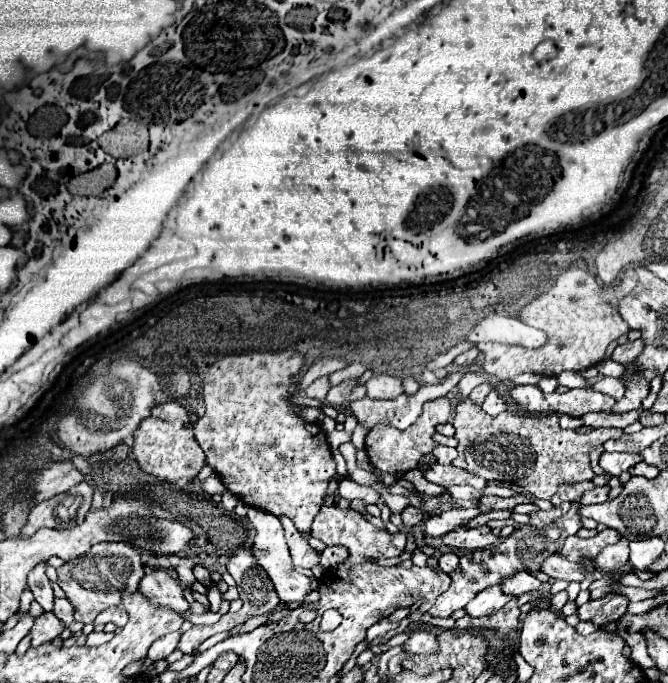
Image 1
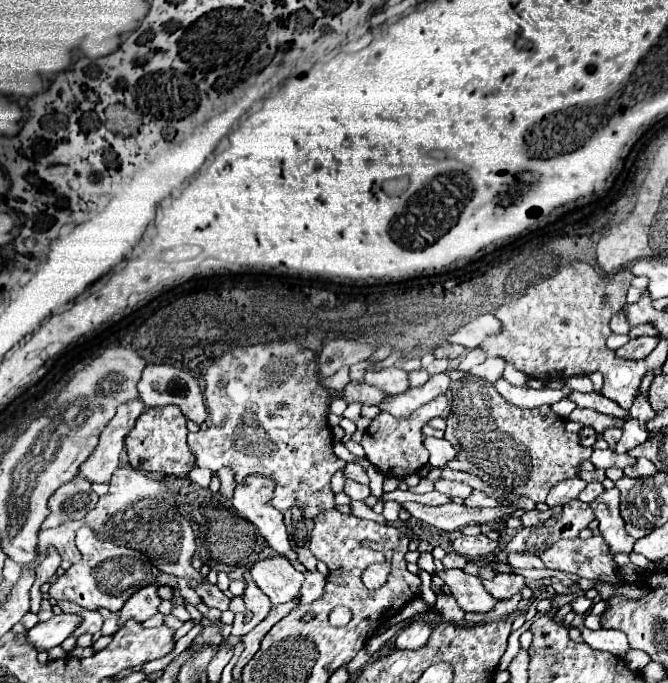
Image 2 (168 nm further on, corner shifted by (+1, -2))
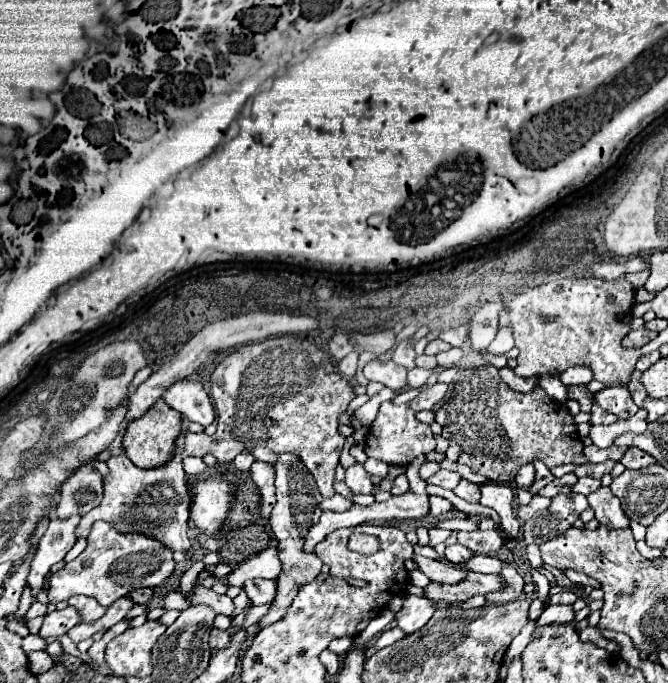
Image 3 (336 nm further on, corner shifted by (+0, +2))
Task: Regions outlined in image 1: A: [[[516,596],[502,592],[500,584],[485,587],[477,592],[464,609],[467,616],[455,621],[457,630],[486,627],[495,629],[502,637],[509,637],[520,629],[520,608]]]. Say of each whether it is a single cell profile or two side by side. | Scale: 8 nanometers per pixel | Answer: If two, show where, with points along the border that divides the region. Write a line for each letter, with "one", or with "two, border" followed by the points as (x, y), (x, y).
A: two, border (513, 598), (490, 614), (478, 617), (467, 616)

